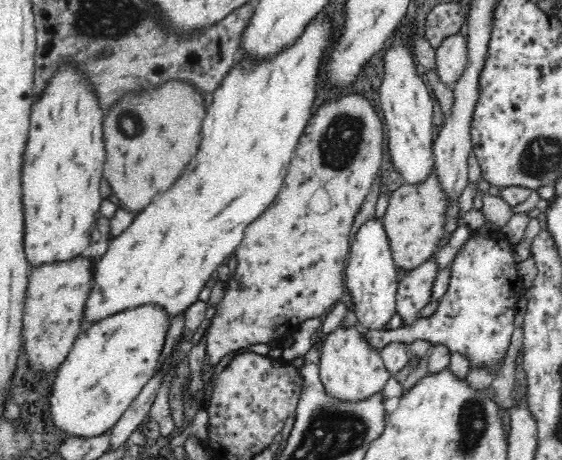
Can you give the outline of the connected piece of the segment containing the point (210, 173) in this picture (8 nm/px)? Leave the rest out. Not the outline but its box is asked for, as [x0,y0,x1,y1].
[82,17,334,325]

